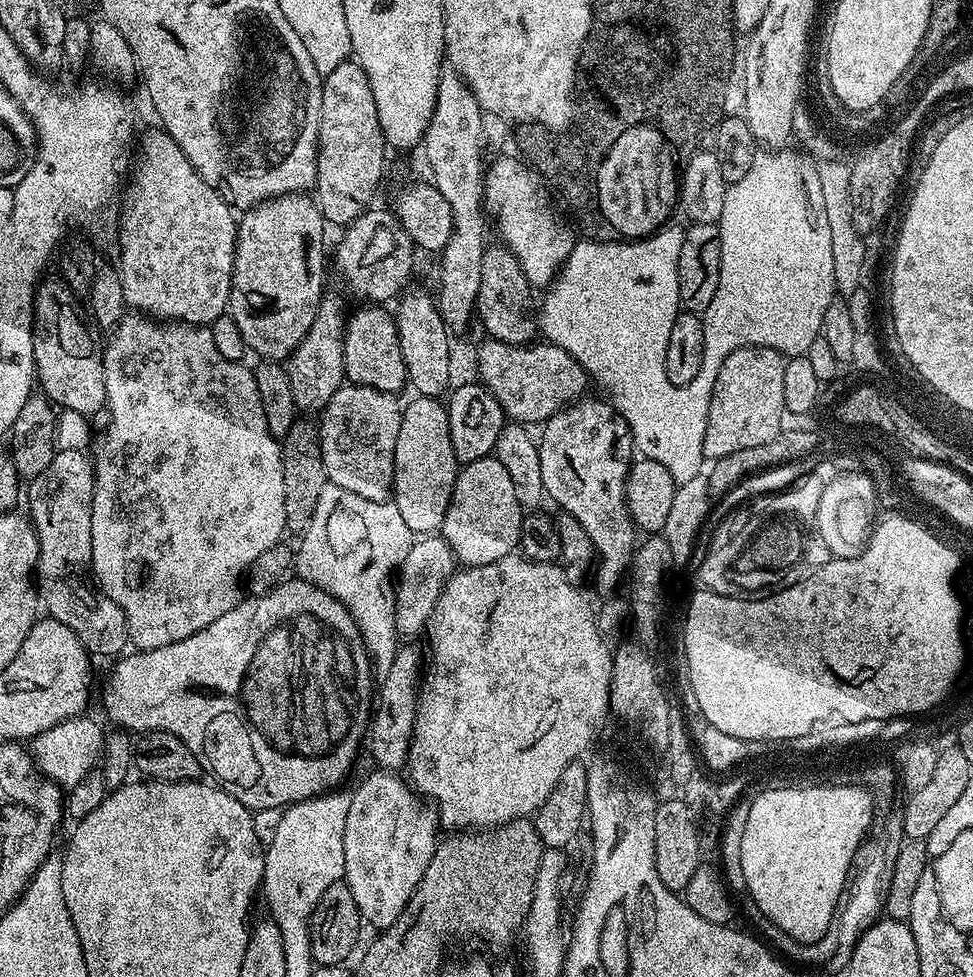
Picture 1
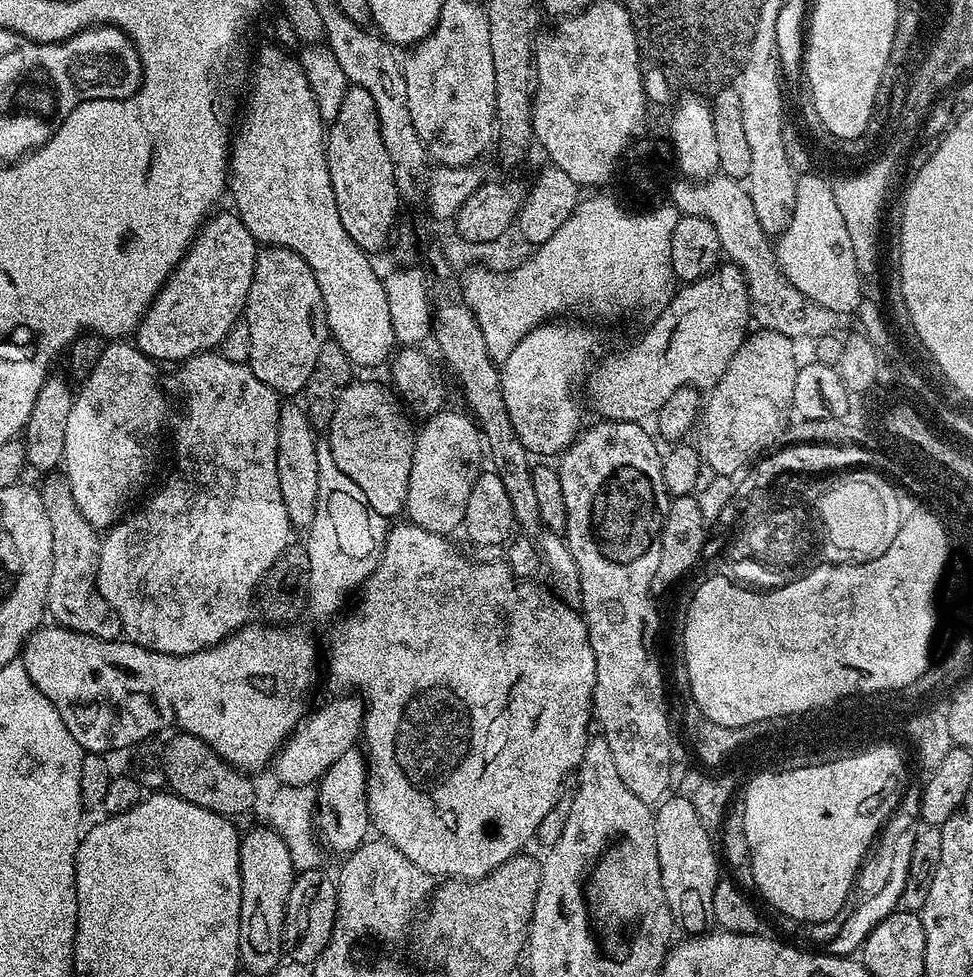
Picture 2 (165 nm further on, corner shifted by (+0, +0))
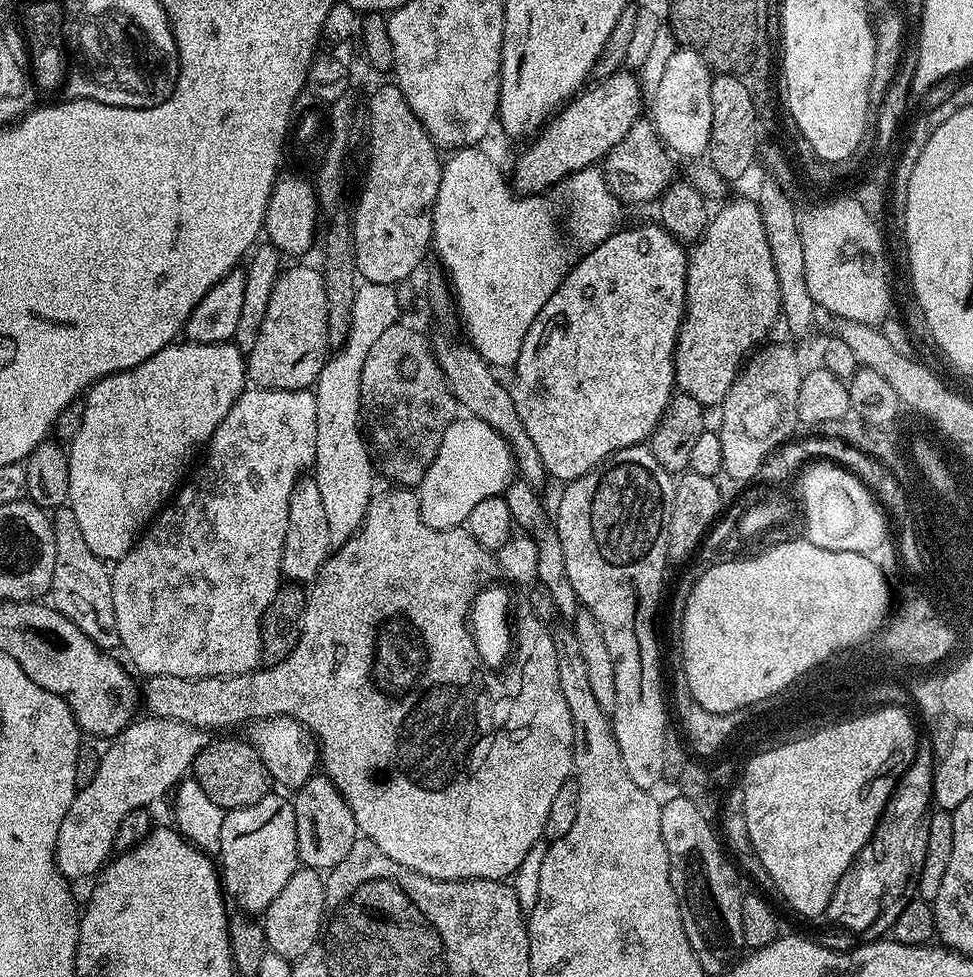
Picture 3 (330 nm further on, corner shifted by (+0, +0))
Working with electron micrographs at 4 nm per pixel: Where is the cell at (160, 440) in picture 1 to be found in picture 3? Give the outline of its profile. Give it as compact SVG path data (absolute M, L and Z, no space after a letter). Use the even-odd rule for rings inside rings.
M245 387L244 392L230 406L230 414L222 418L218 430L208 439L208 453L199 461L190 479L175 493L174 499L147 525L146 531L137 539L125 556L115 561L111 569L112 597L114 598L114 618L118 618L120 648L128 651L132 659L131 667L145 677L169 676L170 678L206 678L207 676L237 676L253 671L261 663L260 623L266 606L274 602L274 594L282 587L282 546L286 542L286 526L290 522L290 494L297 480L301 479L303 468L311 469L316 463L318 450L318 406L311 391L274 390L273 388Z

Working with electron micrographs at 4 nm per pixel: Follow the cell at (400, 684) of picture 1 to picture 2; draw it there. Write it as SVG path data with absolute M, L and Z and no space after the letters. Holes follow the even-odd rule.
M352 747L318 781L316 788L316 831L325 849L347 854L370 836L368 819L368 765L359 747Z

